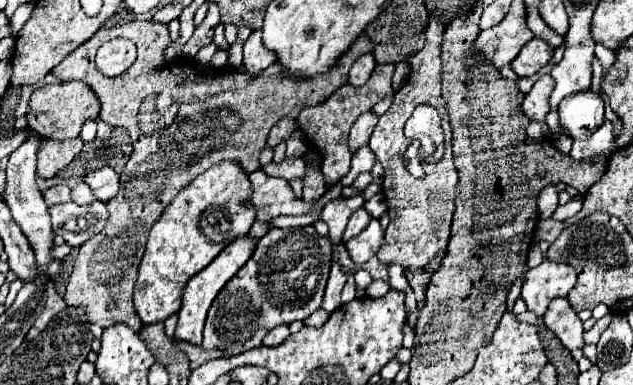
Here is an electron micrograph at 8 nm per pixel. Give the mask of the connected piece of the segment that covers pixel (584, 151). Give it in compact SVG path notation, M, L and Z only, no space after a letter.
M605 121L589 139L585 141L573 141L573 149L571 155L575 159L587 159L593 155L605 155L609 157L617 145L615 145L615 133L613 133L613 125L609 121Z

